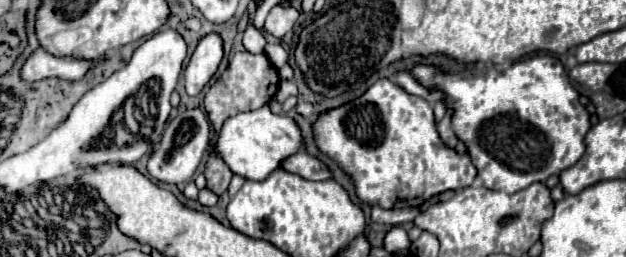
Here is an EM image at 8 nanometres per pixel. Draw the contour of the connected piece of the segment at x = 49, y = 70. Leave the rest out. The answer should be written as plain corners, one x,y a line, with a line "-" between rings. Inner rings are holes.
38,47
32,53
32,57
24,63
22,79
38,81
38,79
44,79
44,77
60,77
60,79
68,79
68,81
78,81
96,63
98,61
90,61
90,63
66,61
66,59
54,57
50,53
46,53
42,47

